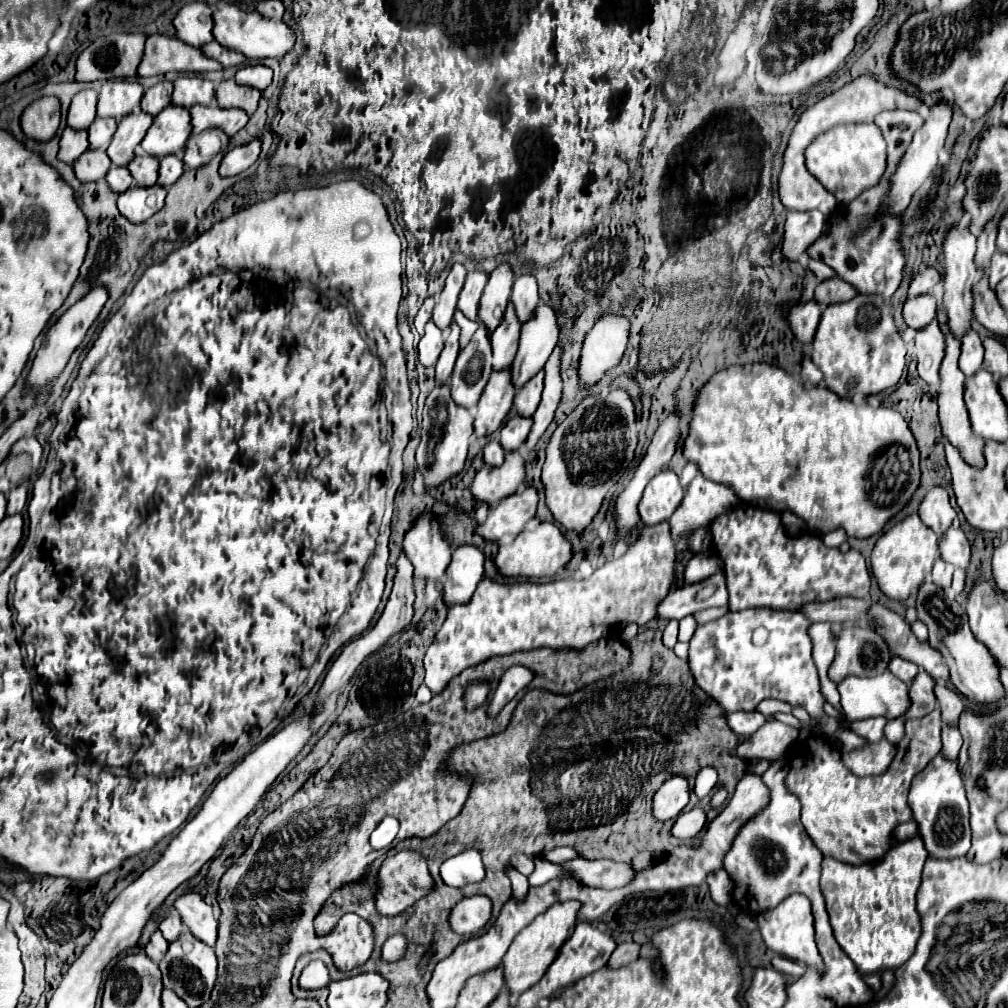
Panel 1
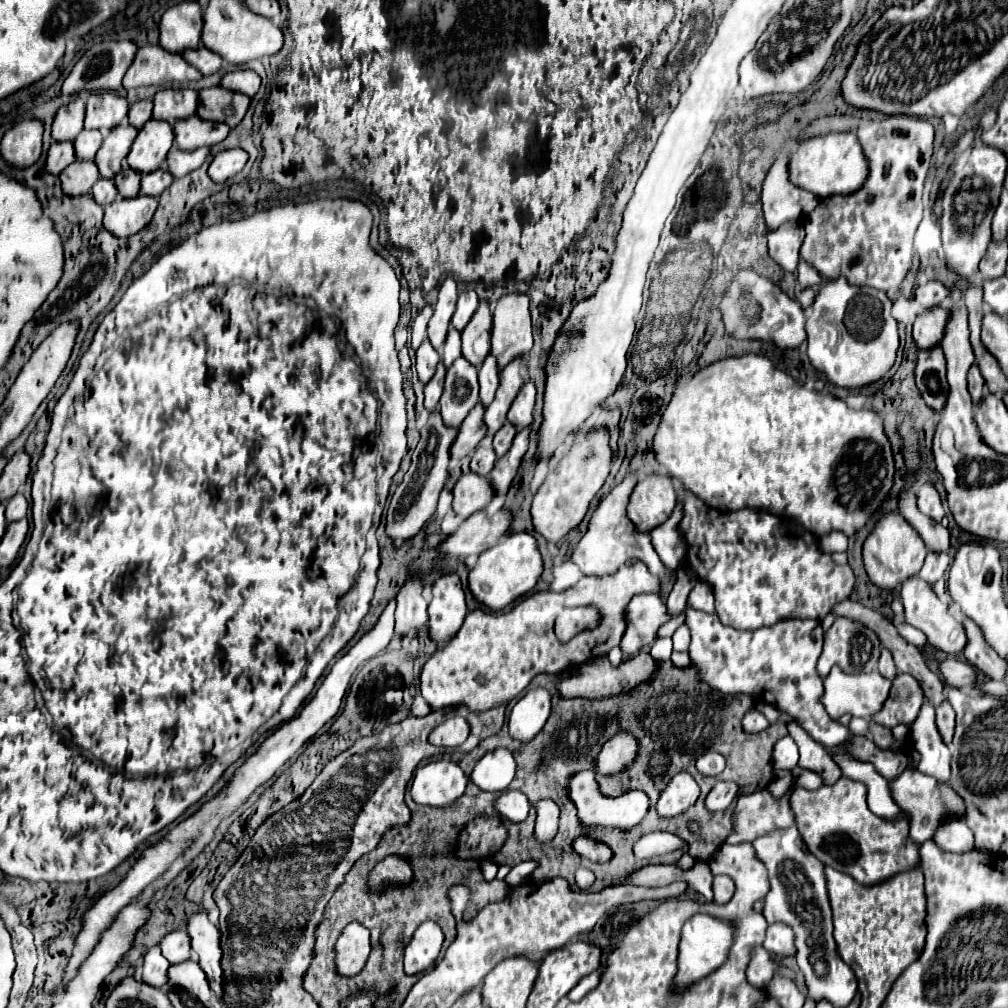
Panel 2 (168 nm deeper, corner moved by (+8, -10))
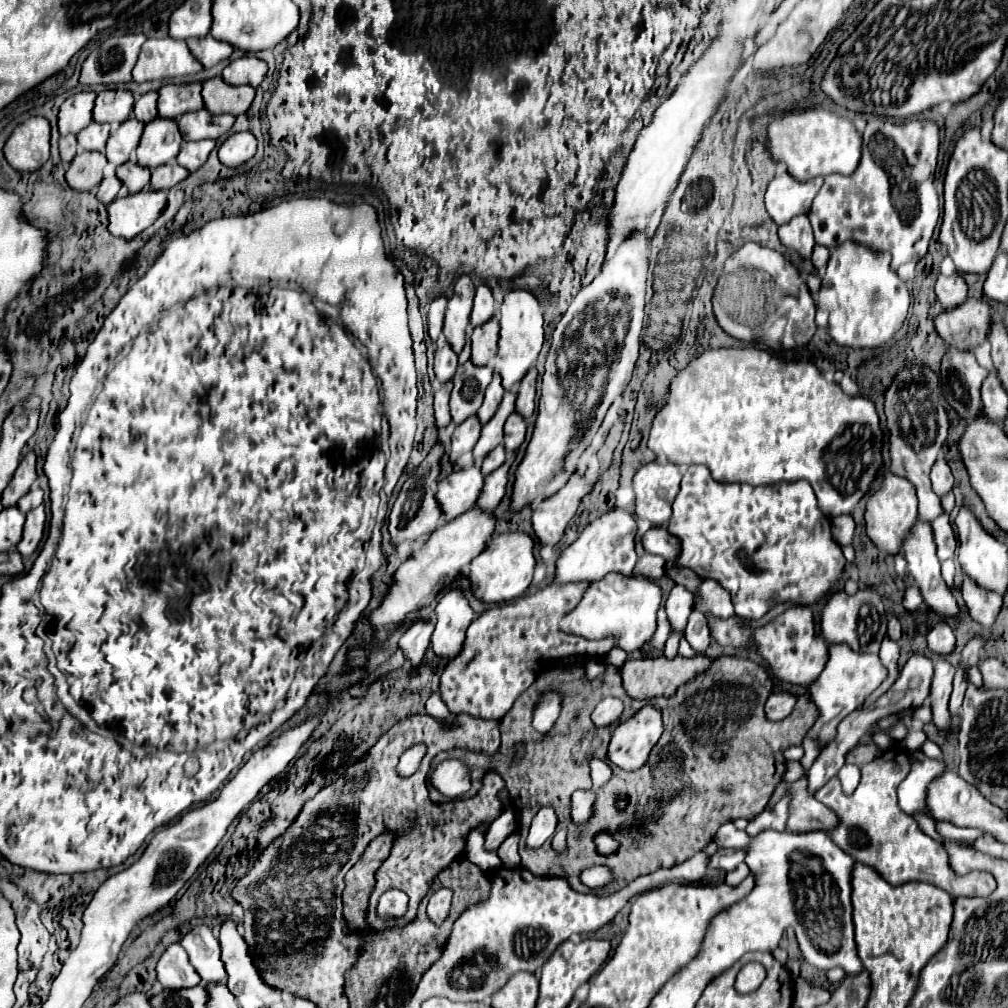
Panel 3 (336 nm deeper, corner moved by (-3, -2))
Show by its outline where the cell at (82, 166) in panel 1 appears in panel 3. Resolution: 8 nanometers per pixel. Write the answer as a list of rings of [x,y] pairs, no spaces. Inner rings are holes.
[[[83,151],[75,155],[75,159],[71,161],[65,173],[65,181],[75,191],[91,191],[101,183],[105,165],[107,165],[107,159],[103,153]]]

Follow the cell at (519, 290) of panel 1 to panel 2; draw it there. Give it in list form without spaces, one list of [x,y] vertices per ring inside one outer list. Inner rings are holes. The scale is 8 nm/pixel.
[[[512,293],[498,299],[494,307],[494,325],[492,325],[492,355],[498,359],[498,369],[504,369],[512,357],[528,355],[532,349],[532,323],[528,295]]]

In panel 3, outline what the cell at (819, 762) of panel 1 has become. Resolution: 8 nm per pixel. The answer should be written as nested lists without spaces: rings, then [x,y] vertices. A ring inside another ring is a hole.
[[[893,747],[885,751],[879,759],[863,765],[861,783],[851,797],[843,795],[839,779],[833,777],[823,789],[815,793],[815,799],[831,807],[841,823],[829,835],[831,839],[859,863],[865,863],[881,873],[891,885],[903,885],[907,881],[927,881],[945,889],[955,897],[987,897],[995,889],[995,879],[989,873],[973,873],[959,877],[949,865],[949,857],[943,845],[925,835],[917,821],[903,813],[897,805],[897,787],[911,771],[911,753],[903,747]]]

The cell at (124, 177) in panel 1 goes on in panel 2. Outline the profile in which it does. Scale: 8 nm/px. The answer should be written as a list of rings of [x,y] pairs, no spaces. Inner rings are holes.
[[[98,179],[96,181],[96,185],[92,187],[92,195],[94,195],[94,201],[96,203],[100,203],[100,205],[110,205],[114,199],[116,199],[116,195],[118,195],[118,189],[116,189],[116,185],[114,185],[114,181],[112,179]]]

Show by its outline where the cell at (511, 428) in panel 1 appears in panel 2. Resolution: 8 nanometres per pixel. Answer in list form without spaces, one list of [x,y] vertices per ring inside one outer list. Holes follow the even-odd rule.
[[[504,423],[504,427],[494,435],[494,451],[496,451],[496,457],[502,457],[502,455],[508,453],[514,435],[516,435],[516,427],[512,423]]]

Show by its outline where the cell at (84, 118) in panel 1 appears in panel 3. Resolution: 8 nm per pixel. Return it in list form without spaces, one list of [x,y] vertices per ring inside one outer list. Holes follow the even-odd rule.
[[[81,91],[65,99],[65,103],[59,109],[59,133],[69,135],[69,133],[79,133],[93,121],[93,101],[95,101],[93,91]]]

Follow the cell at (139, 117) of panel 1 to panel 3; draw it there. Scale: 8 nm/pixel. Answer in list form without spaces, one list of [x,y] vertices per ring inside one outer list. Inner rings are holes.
[[[129,117],[121,125],[117,125],[111,131],[111,137],[107,141],[107,161],[113,165],[123,165],[131,151],[139,145],[143,133],[143,123],[139,123],[135,117]]]

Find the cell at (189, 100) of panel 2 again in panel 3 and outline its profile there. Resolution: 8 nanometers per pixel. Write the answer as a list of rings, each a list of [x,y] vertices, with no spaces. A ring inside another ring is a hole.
[[[169,83],[159,89],[159,101],[157,101],[159,117],[177,119],[183,113],[199,109],[203,109],[201,83],[183,83],[183,85]]]

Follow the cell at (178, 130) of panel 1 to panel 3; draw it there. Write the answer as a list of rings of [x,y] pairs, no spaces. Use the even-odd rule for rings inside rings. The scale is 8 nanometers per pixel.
[[[157,117],[145,125],[141,143],[137,147],[137,163],[155,169],[175,159],[181,147],[181,133],[173,119]]]

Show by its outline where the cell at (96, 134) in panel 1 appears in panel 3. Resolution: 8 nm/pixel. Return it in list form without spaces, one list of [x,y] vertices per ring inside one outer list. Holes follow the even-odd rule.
[[[95,121],[77,135],[81,151],[103,151],[107,139],[109,139],[109,125]]]

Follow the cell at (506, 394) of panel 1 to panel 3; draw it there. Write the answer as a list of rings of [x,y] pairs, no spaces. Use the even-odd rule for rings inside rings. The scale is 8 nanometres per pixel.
[[[469,417],[461,425],[457,425],[455,431],[453,431],[453,441],[451,441],[451,449],[449,449],[449,461],[455,463],[463,453],[469,453],[473,449],[473,445],[477,443],[479,433],[481,433],[481,423],[479,423],[477,417]]]

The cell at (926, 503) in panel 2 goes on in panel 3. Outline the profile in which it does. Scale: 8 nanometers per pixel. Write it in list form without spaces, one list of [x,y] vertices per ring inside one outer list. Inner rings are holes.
[[[941,457],[935,461],[933,469],[931,469],[931,481],[933,481],[933,491],[937,495],[945,495],[951,491],[953,487],[953,473],[947,465],[947,461]]]

